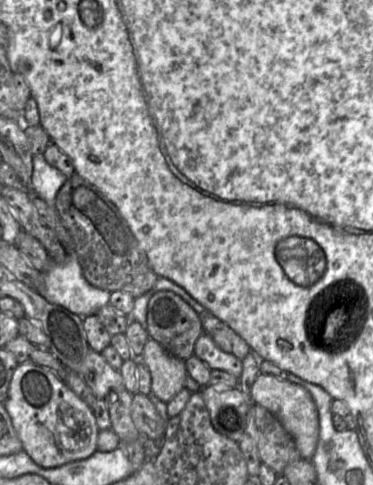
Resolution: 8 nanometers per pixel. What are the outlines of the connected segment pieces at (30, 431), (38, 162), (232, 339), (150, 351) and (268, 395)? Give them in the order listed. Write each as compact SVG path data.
M33 363L15 369L4 406L23 450L42 468L87 459L97 451L99 428L92 409L51 369Z
M33 155L33 174L29 192L39 196L51 208L56 208L56 195L67 179L65 174L46 161L44 155Z
M208 311L199 314L204 334L210 336L214 343L224 352L233 354L241 361L251 352L250 346L245 342L245 340L237 334L230 326L215 317Z
M149 337L139 361L148 367L152 392L161 401L168 404L185 388L188 374L185 361L168 353L154 339Z
M259 373L251 390L252 401L271 412L292 436L303 459L313 458L319 439L319 414L311 394L302 386Z

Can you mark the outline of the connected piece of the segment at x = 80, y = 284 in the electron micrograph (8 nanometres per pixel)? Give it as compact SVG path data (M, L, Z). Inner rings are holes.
M74 249L68 251L66 259L63 262L55 263L51 261L49 269L46 272L42 272L42 274L43 281L41 281L36 292L49 303L62 306L81 318L96 315L102 307L110 304L111 293L95 288L84 277L82 267Z

